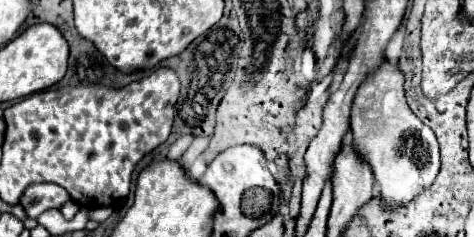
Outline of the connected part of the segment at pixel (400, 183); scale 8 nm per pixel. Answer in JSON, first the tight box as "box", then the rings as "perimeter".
{"box":[352,61,440,211],"perimeter":[[[386,61],[356,93],[352,105],[352,137],[352,147],[370,167],[380,191],[380,201],[390,211],[404,207],[426,191],[440,171],[440,147],[436,135],[408,107],[402,71]]]}

